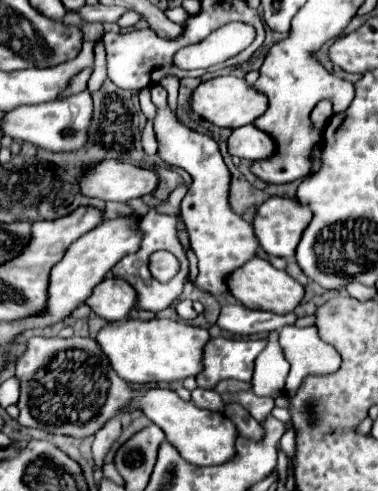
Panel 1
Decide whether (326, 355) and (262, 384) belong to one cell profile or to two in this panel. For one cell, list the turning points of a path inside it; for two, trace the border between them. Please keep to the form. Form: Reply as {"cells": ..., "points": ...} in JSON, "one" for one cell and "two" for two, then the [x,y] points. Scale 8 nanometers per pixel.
{"cells":"two","points":[[279,331],[280,346],[283,348],[286,360],[288,360],[291,366],[286,380],[284,394]]}

